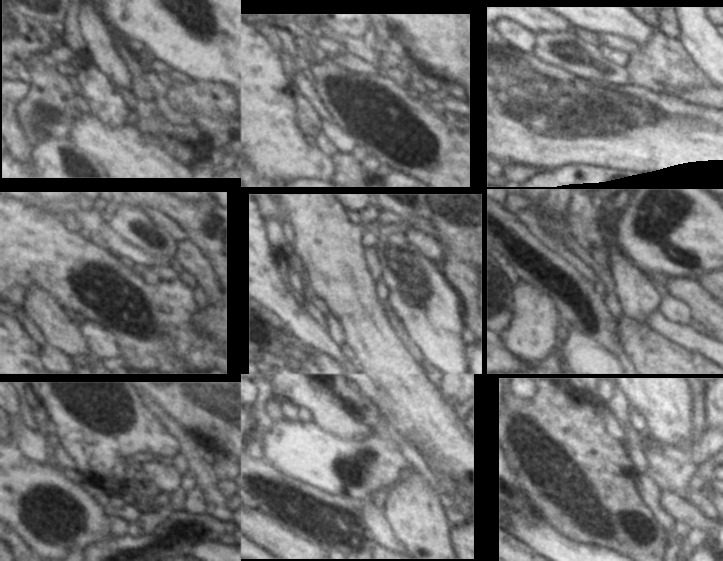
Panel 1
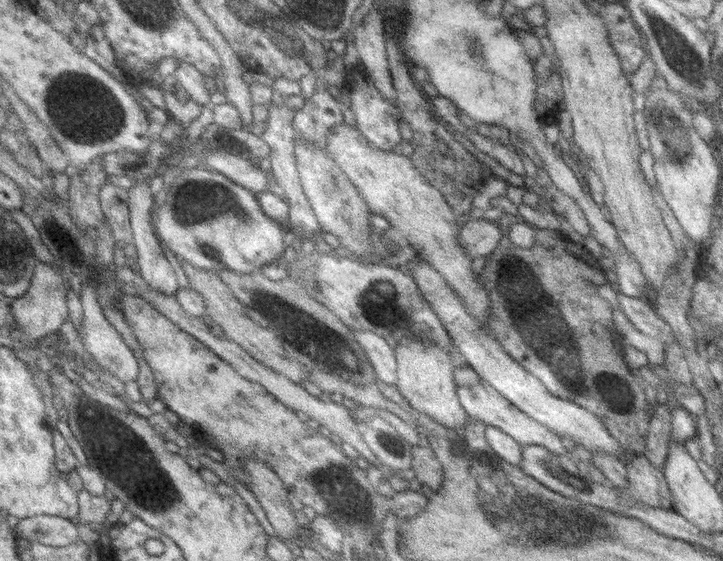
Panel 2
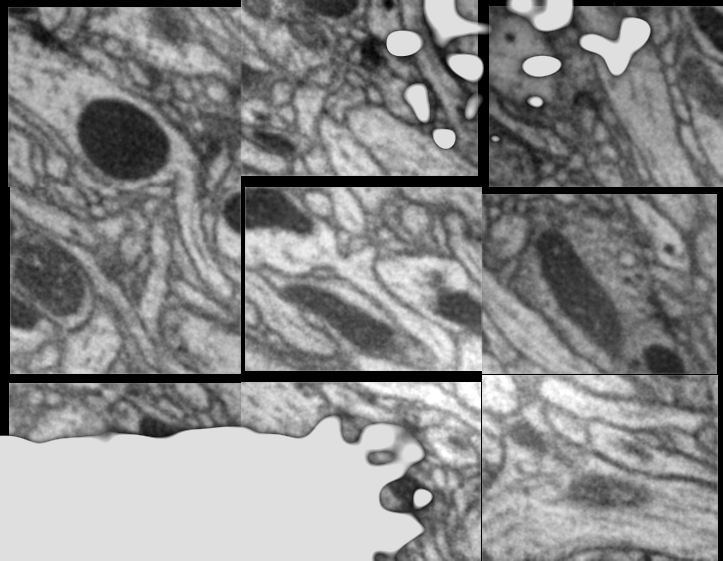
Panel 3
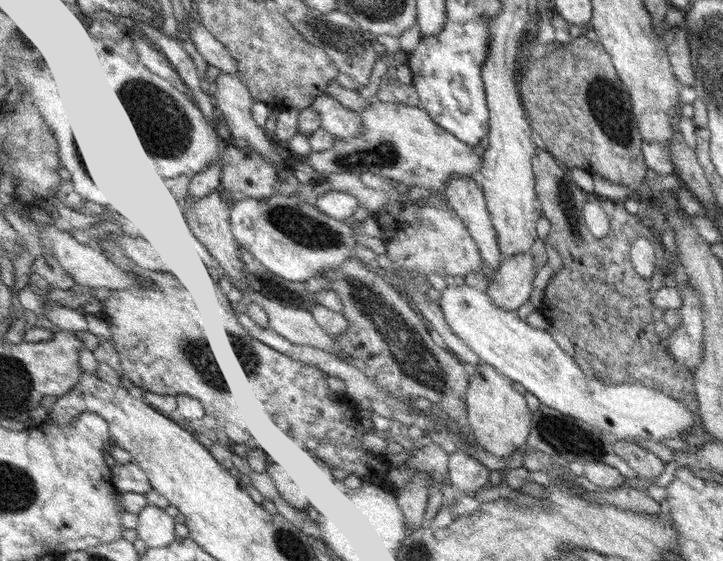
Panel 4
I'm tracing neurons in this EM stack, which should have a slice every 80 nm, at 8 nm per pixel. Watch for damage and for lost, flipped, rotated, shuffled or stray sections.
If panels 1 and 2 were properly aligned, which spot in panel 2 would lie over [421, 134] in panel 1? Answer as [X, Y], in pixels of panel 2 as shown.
[168, 486]

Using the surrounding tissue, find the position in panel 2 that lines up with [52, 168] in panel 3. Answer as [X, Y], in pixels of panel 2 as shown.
[11, 129]

